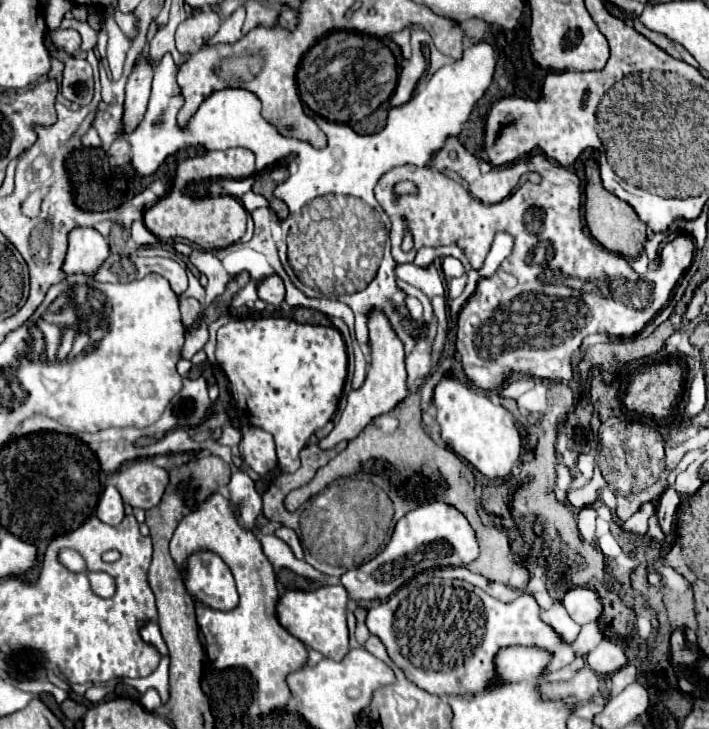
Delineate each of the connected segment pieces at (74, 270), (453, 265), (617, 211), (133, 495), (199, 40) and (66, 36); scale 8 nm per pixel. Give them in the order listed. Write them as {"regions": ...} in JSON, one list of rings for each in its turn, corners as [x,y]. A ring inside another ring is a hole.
{"regions":[[[[74,228],[68,238],[70,244],[62,264],[64,274],[96,274],[110,254],[104,236],[94,228]]],[[[444,256],[442,258],[442,270],[444,270],[444,276],[448,276],[448,278],[464,274],[462,262],[458,258],[454,258],[454,256]]],[[[590,158],[586,162],[586,224],[590,228],[590,234],[610,252],[616,252],[620,256],[638,256],[642,252],[642,242],[646,240],[646,226],[640,222],[638,214],[628,206],[628,202],[616,198],[608,190],[604,190],[600,180],[598,164]]],[[[142,458],[118,468],[114,484],[126,504],[148,510],[164,496],[168,472],[152,464],[148,458]]],[[[202,10],[186,18],[176,30],[176,48],[180,54],[194,54],[200,50],[220,28],[220,16],[214,10]]],[[[52,30],[50,32],[50,42],[54,48],[64,50],[68,56],[74,56],[80,48],[80,34],[76,30]]]]}

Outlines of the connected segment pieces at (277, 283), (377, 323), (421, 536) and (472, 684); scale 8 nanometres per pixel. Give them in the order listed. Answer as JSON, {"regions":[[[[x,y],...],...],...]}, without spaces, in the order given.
{"regions":[[[[270,274],[258,282],[258,298],[266,304],[278,306],[284,300],[284,284],[278,274]]],[[[372,310],[372,314],[368,314],[368,334],[370,334],[370,364],[366,370],[366,380],[358,390],[352,390],[348,394],[348,406],[344,408],[334,430],[324,440],[320,440],[320,448],[332,448],[342,440],[354,440],[372,418],[390,412],[408,394],[406,370],[404,370],[404,344],[392,330],[388,318],[380,314],[380,310]]],[[[440,500],[436,502],[430,502],[430,504],[424,504],[424,506],[418,506],[414,510],[410,510],[406,516],[402,516],[396,526],[394,526],[394,532],[392,532],[392,538],[388,540],[388,544],[382,548],[380,554],[376,554],[372,560],[364,562],[362,566],[354,568],[354,570],[348,570],[342,574],[342,586],[348,590],[348,596],[356,602],[364,600],[364,602],[370,602],[370,600],[384,600],[388,598],[398,586],[402,586],[408,578],[416,576],[418,572],[422,570],[428,570],[428,568],[444,568],[444,566],[466,566],[470,564],[472,560],[478,558],[478,542],[476,542],[476,532],[472,530],[470,522],[464,518],[462,512],[458,512],[454,506],[450,504],[444,504]]],[[[426,572],[418,574],[414,580],[404,584],[398,592],[394,592],[392,598],[382,602],[376,608],[368,610],[366,626],[370,634],[376,634],[386,650],[392,662],[406,674],[410,682],[414,682],[418,688],[436,694],[436,696],[466,696],[466,694],[484,694],[490,690],[490,686],[496,680],[496,654],[502,648],[508,646],[536,646],[542,650],[548,650],[552,654],[552,662],[544,668],[544,674],[556,672],[564,668],[568,662],[576,658],[576,654],[586,656],[590,650],[594,650],[602,640],[602,630],[598,622],[592,622],[592,628],[582,628],[576,642],[564,642],[552,626],[542,622],[538,614],[538,604],[530,594],[522,594],[514,602],[500,602],[486,594],[484,590],[464,582],[464,580],[444,580],[430,576]]]]}

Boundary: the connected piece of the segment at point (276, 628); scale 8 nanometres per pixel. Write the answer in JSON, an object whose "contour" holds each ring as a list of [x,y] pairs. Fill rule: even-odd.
{"contour":[[[220,492],[210,494],[204,502],[200,502],[190,514],[186,514],[174,536],[170,540],[170,554],[176,564],[184,564],[190,552],[198,550],[212,550],[216,552],[228,568],[234,572],[240,604],[230,612],[212,612],[210,608],[196,604],[198,626],[204,636],[204,646],[210,662],[222,668],[246,668],[258,682],[258,704],[262,712],[272,712],[282,708],[288,702],[290,692],[286,686],[286,676],[306,664],[306,646],[286,632],[276,620],[276,574],[266,558],[262,544],[254,530],[246,530],[234,508],[232,502],[222,496]]]}

